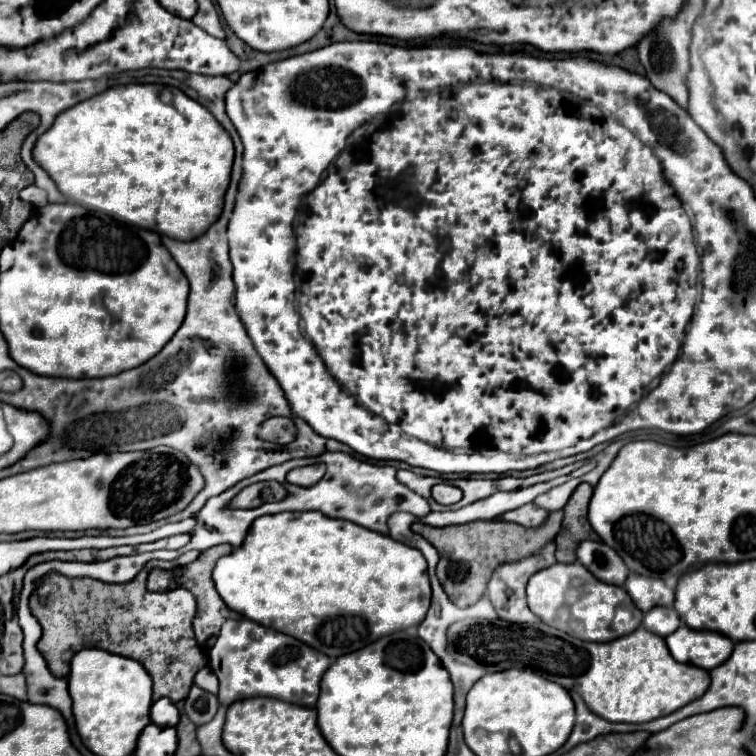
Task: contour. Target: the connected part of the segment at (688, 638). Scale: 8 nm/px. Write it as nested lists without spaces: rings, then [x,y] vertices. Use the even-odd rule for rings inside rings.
[[[685,625],[673,635],[667,635],[665,643],[679,663],[697,665],[707,671],[725,663],[733,651],[733,641],[725,639],[725,635],[717,635],[713,631],[693,631]]]

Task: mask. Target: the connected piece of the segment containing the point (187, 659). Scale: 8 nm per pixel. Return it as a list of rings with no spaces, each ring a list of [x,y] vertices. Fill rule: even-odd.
[[[187,551],[175,561],[153,559],[133,581],[123,585],[111,585],[91,577],[73,579],[61,573],[47,573],[43,579],[39,579],[35,591],[29,597],[29,607],[43,627],[43,637],[37,643],[37,649],[45,657],[51,673],[65,677],[77,651],[85,647],[97,647],[139,661],[153,677],[153,701],[169,697],[175,703],[175,695],[181,695],[181,689],[191,685],[191,673],[207,665],[207,659],[197,647],[191,627],[197,603],[187,589],[151,593],[147,591],[145,581],[149,571],[155,567],[173,569],[195,559],[197,551]],[[87,617],[95,617],[95,621],[83,621]]]

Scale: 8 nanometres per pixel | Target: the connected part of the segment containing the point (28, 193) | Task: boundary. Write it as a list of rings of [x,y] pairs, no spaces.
[[[35,185],[25,187],[25,189],[19,193],[19,197],[21,197],[23,201],[31,203],[33,207],[45,207],[45,205],[47,205],[47,193],[45,193],[43,189],[35,187]]]

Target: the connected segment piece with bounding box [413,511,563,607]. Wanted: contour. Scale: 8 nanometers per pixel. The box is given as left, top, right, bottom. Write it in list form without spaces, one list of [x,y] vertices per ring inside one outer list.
[[[553,511],[549,515],[549,523],[543,523],[537,529],[517,527],[515,523],[501,523],[501,521],[473,521],[467,525],[449,525],[449,527],[429,527],[421,521],[413,523],[413,531],[423,535],[437,551],[439,551],[439,565],[437,577],[449,595],[449,599],[457,607],[471,607],[485,595],[485,587],[489,583],[489,575],[501,563],[511,563],[523,559],[525,555],[533,555],[539,547],[555,539],[561,527],[563,511]]]

